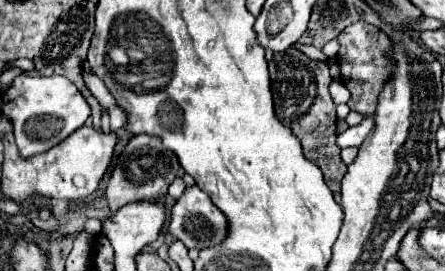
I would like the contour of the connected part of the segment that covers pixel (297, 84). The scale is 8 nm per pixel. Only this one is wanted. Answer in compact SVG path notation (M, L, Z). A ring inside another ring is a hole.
M289 48L285 52L273 54L269 62L271 74L271 92L275 102L277 118L289 126L303 146L303 156L317 164L325 176L325 184L333 194L341 192L341 180L347 172L347 164L341 160L341 148L337 146L337 116L335 102L329 96L329 64L315 62L307 58L303 52Z

